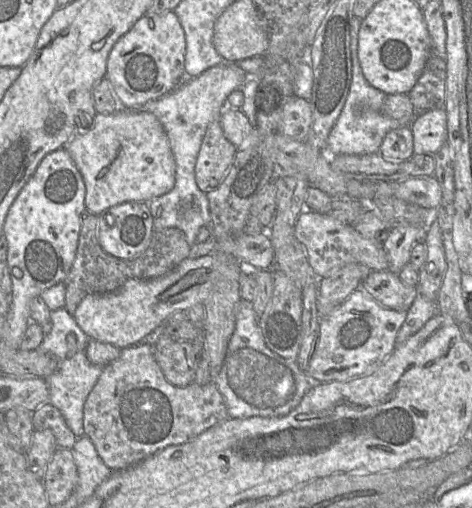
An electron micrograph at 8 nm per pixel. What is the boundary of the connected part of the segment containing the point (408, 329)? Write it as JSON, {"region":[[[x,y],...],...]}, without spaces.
{"region":[[[418,293],[407,311],[406,319],[398,332],[396,346],[404,343],[421,330],[427,321],[437,313],[439,313],[437,302],[431,301]]]}

